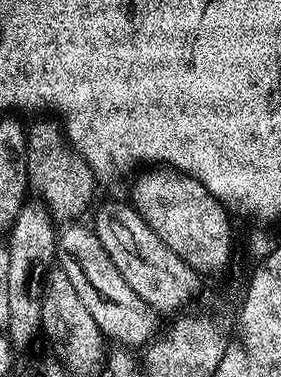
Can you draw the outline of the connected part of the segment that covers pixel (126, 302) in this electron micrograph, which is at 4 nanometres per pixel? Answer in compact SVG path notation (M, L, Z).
M84 223L65 224L59 230L56 239L55 260L58 262L58 268L66 271L66 276L70 279L70 284L78 290L78 296L81 297L82 304L86 306L86 311L90 311L94 323L98 323L98 327L109 342L117 341L120 345L144 347L157 336L158 314L156 310L148 306L146 299L142 299L142 295L138 295L131 289L130 283L126 283L126 279L122 279L122 271L118 271L118 267L114 267L114 259L110 259L110 255L106 255L106 247L102 247L95 228L88 226L87 229Z

